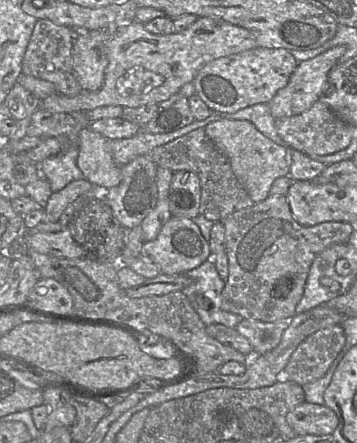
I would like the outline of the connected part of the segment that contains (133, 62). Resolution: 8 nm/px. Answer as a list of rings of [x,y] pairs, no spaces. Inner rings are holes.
[[[199,17],[185,30],[169,35],[150,33],[137,20],[108,32],[108,66],[103,86],[98,91],[82,91],[73,97],[52,94],[41,101],[40,108],[72,114],[101,106],[135,108],[159,104],[178,93],[183,85],[192,82],[199,70],[209,62],[257,47],[256,38],[250,30],[211,17]]]

